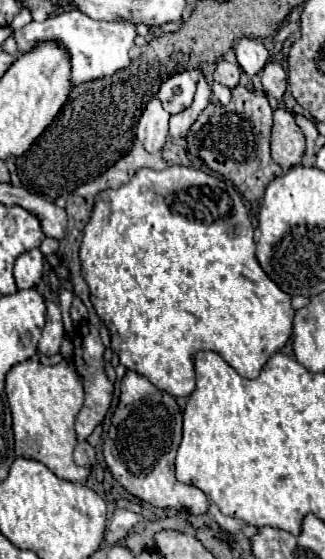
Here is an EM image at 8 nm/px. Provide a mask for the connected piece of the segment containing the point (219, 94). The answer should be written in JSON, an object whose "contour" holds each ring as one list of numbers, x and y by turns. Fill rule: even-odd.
{"contour":[[213,82,213,84,211,84,211,90,213,90,213,98,215,98,217,102,221,102,221,104,227,104,227,102,229,102,229,98,231,98,231,90,229,90,229,88,225,88,225,86,219,84,219,82]]}

